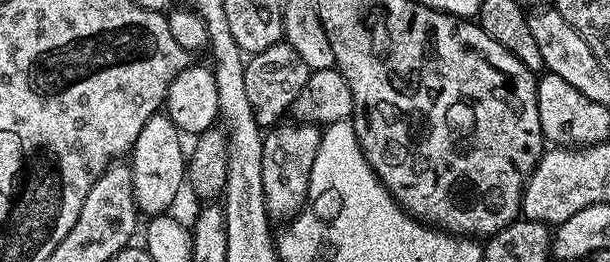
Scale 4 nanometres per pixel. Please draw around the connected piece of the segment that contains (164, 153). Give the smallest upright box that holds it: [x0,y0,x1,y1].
[128,112,188,214]

